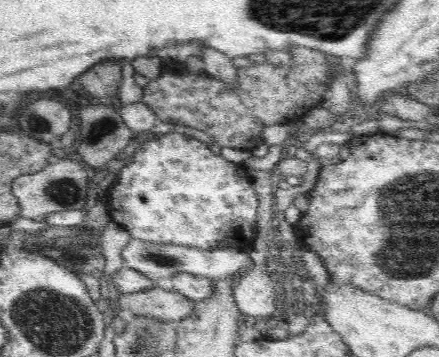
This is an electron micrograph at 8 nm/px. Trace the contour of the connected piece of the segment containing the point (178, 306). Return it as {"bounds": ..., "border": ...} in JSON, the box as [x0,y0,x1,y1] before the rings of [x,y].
{"bounds":[118,286,195,324],"border":[[[157,286],[139,293],[122,294],[118,299],[118,307],[130,310],[132,315],[146,315],[177,324],[190,317],[195,306],[184,295],[176,291],[164,291]]]}

